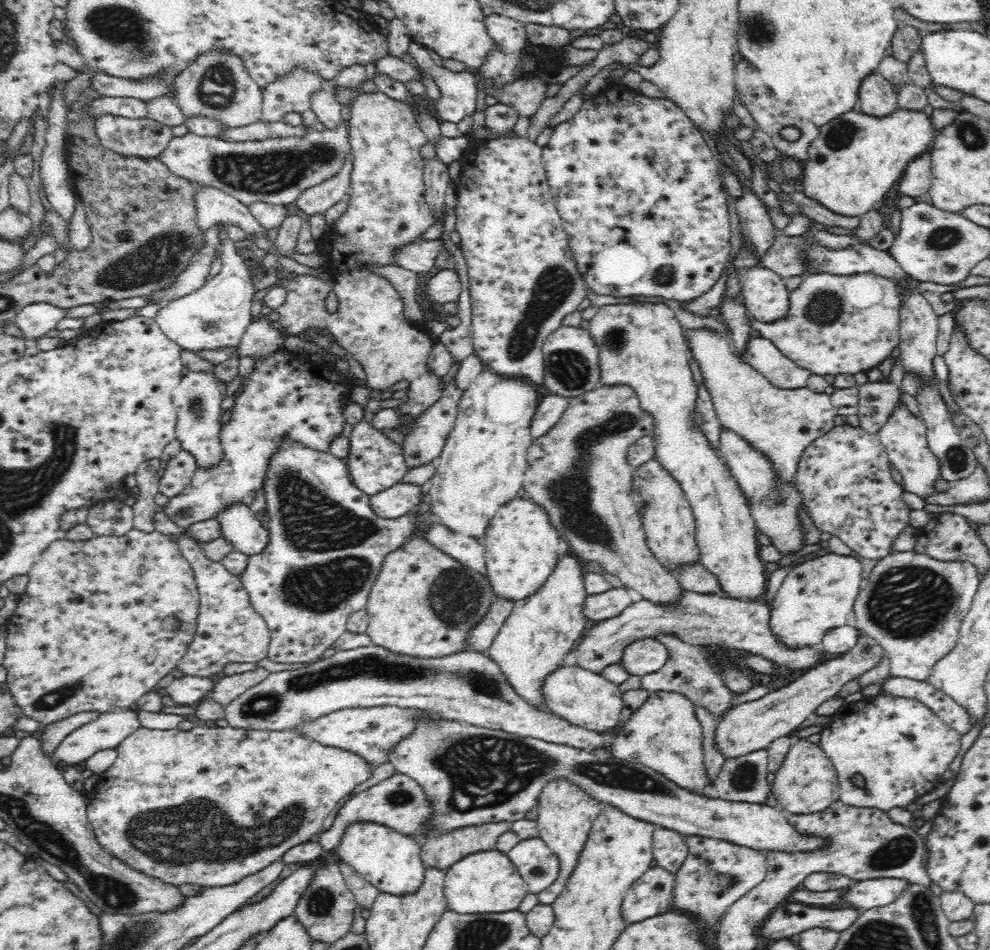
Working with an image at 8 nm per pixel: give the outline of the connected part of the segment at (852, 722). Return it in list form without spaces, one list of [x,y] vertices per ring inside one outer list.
[[[880,695],[846,704],[833,715],[828,725],[822,727],[815,744],[823,750],[835,769],[839,799],[843,803],[859,807],[878,807],[887,812],[896,806],[908,808],[918,796],[944,782],[942,774],[946,772],[948,764],[956,758],[956,754],[962,754],[961,737],[962,734],[940,720],[940,717],[922,702]]]

